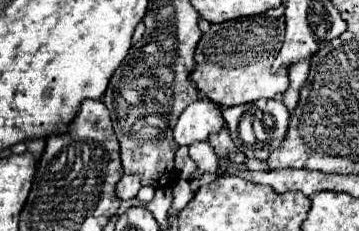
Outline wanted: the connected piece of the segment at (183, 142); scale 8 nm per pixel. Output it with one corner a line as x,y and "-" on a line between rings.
197,100
183,110
173,128
173,136
179,146
189,146
193,142
207,140
207,136
211,132
217,132
221,126
221,110
213,102

